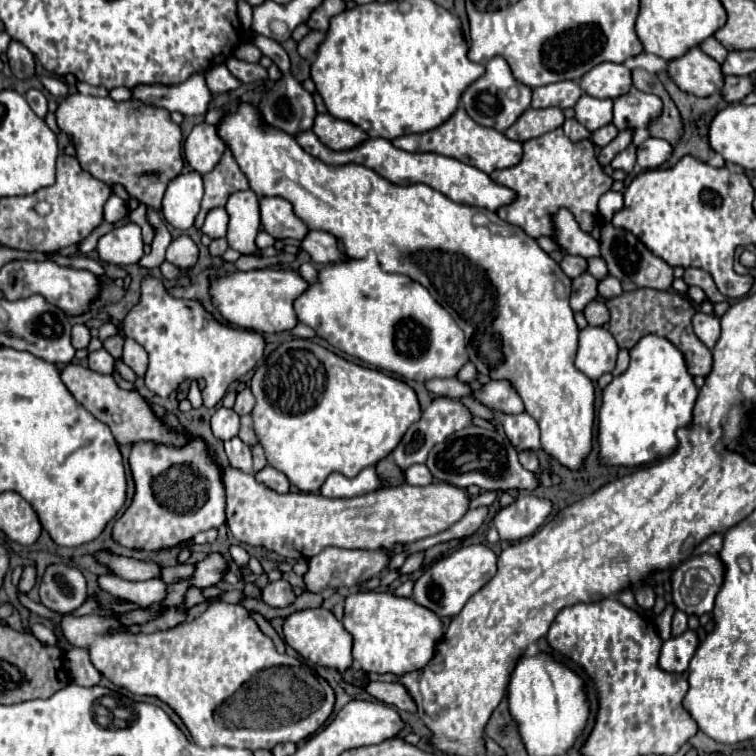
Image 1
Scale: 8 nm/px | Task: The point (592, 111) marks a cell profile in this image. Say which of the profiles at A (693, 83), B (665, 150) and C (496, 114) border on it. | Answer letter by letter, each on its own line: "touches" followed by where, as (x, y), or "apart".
A: apart
B: apart
C: apart

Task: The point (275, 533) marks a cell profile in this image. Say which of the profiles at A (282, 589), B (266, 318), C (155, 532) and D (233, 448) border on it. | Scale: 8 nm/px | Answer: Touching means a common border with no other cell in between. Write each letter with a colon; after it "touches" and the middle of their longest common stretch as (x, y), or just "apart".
A: apart
B: apart
C: touches (224, 491)
D: touches (240, 469)

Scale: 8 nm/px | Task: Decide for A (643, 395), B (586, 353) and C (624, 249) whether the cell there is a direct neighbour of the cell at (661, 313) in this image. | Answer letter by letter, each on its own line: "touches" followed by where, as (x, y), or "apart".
A: touches (672, 344)
B: touches (613, 337)
C: touches (648, 288)

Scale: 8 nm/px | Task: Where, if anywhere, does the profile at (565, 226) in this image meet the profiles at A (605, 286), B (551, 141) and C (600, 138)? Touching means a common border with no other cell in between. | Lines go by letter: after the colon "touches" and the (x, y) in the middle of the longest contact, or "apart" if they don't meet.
A: apart
B: touches (574, 218)
C: apart

